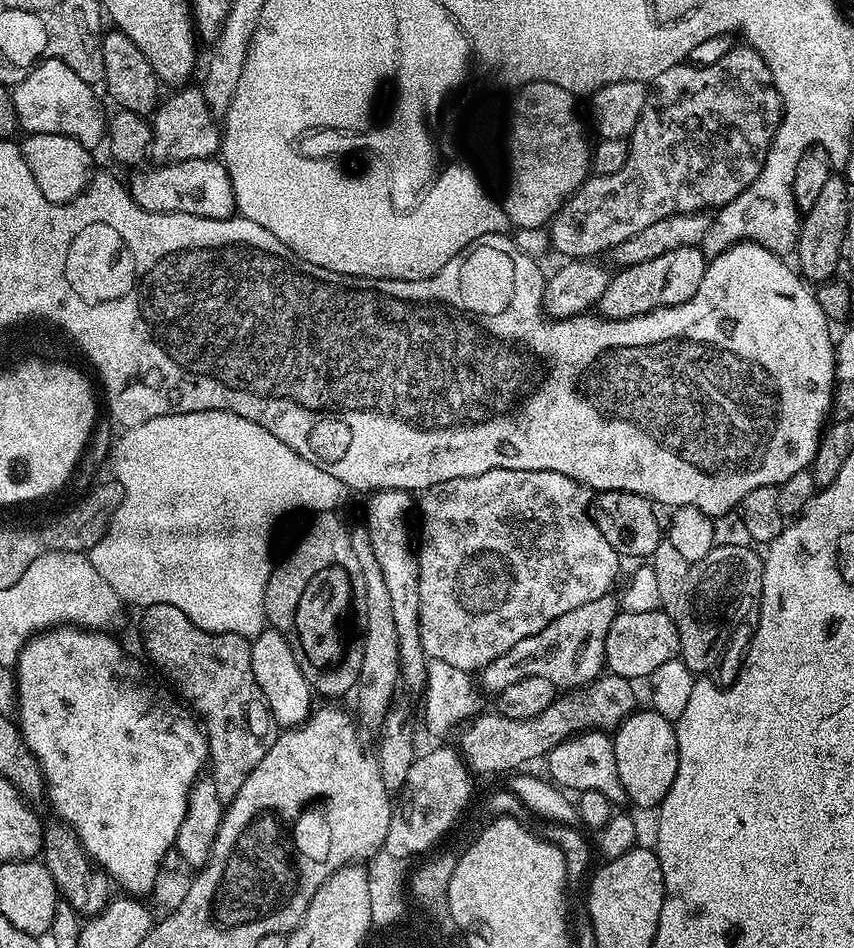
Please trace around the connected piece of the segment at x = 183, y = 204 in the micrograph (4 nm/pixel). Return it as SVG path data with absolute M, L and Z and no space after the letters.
M194 158L193 160L178 160L175 162L164 162L159 166L152 166L156 168L145 167L143 170L136 170L132 176L132 181L127 181L126 187L129 194L132 196L132 200L142 210L147 212L185 212L186 214L194 214L195 216L201 216L202 218L230 218L236 212L236 199L234 198L234 186L230 182L230 174L226 170L226 166L223 162L216 158Z

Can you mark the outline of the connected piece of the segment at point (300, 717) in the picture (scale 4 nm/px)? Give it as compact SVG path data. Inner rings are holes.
M268 626L256 635L251 641L251 646L254 678L257 679L258 686L268 701L272 719L284 730L304 723L314 711L314 703L312 704L314 693L290 650L290 642L286 642L281 632Z

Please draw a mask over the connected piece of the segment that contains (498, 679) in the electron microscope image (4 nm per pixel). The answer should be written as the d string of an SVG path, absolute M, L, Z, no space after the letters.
M613 595L596 598L567 611L554 622L543 627L538 634L522 638L494 661L488 663L479 673L483 686L498 694L510 686L520 682L522 678L546 678L557 688L571 690L592 683L603 673L605 667L606 634L618 611L618 602Z

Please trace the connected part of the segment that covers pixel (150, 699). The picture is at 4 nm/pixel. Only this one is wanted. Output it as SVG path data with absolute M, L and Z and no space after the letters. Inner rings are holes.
M57 626L43 632L37 632L24 648L14 665L16 678L16 695L18 697L18 727L28 748L36 755L40 769L44 771L46 785L46 800L52 803L59 819L69 824L82 842L89 856L108 873L117 885L125 888L125 893L140 898L156 884L156 875L162 872L164 855L176 843L178 828L182 826L182 818L186 818L188 795L192 792L197 780L201 779L203 770L209 763L208 739L197 717L185 705L171 700L158 685L152 681L152 676L119 644L115 635L83 626Z

